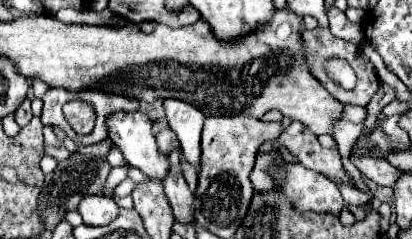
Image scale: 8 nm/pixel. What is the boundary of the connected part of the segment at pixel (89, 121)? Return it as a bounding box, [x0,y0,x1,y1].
[63,100,95,134]

